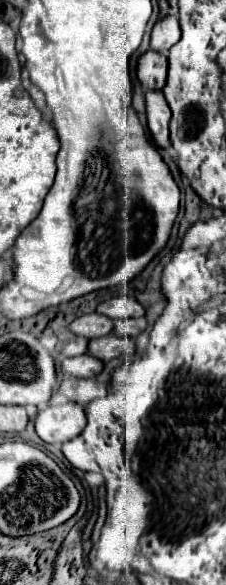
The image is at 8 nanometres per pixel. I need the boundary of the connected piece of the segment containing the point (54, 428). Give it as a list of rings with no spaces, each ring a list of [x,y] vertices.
[[[49,405],[39,411],[35,419],[35,431],[45,443],[61,445],[65,441],[71,441],[71,437],[81,435],[85,423],[85,411],[81,405]]]

